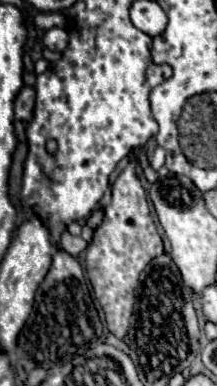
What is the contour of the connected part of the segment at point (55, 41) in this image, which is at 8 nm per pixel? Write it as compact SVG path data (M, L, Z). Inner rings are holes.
M58 27L46 31L46 35L44 35L44 45L52 51L64 51L68 47L68 41L70 41L68 31L58 29Z

